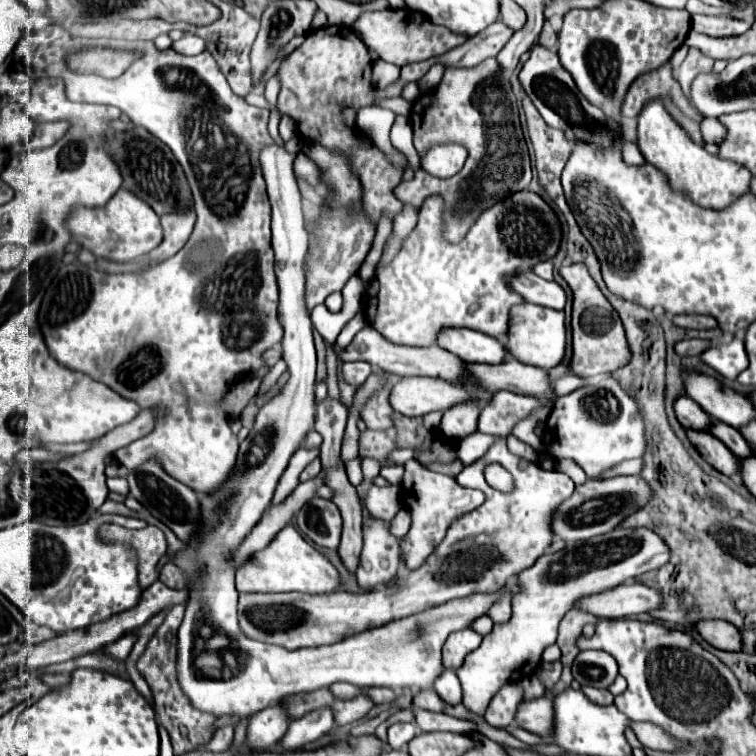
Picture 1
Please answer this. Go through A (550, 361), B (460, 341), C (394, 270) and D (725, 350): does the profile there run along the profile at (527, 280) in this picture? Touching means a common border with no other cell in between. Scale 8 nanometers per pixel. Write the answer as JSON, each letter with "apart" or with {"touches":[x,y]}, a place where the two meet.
{"A":{"touches":[544,306]},"B":"apart","C":{"touches":[514,288]},"D":"apart"}

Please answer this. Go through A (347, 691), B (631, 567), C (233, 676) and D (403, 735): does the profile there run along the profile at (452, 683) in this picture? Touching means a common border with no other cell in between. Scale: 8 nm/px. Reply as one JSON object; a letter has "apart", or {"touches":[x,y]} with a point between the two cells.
{"A":"apart","B":{"touches":[460,685]},"C":{"touches":[437,678]},"D":"apart"}

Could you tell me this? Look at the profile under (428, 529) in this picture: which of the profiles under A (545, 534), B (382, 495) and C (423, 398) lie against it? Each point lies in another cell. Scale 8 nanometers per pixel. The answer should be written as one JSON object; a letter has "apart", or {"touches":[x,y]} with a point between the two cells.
{"A":{"touches":[454,519]},"B":{"touches":[401,496]},"C":"apart"}

